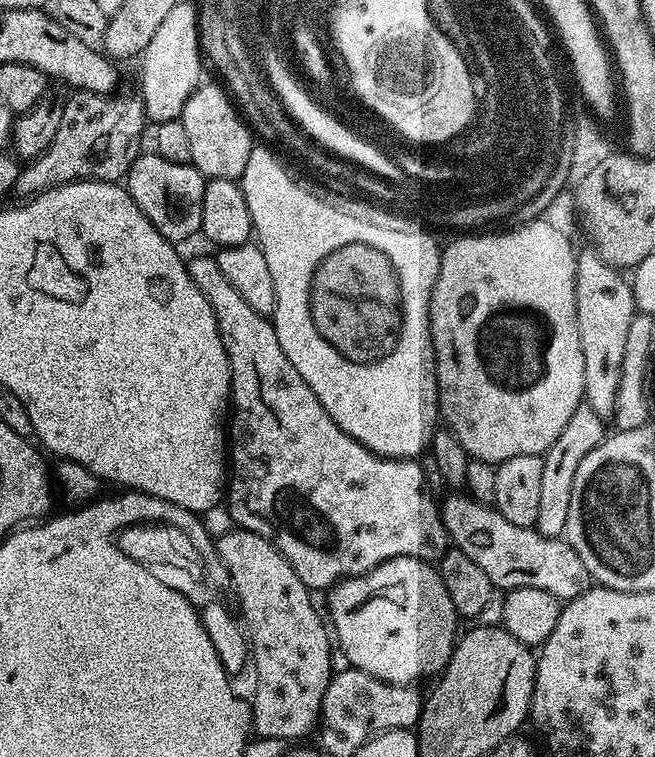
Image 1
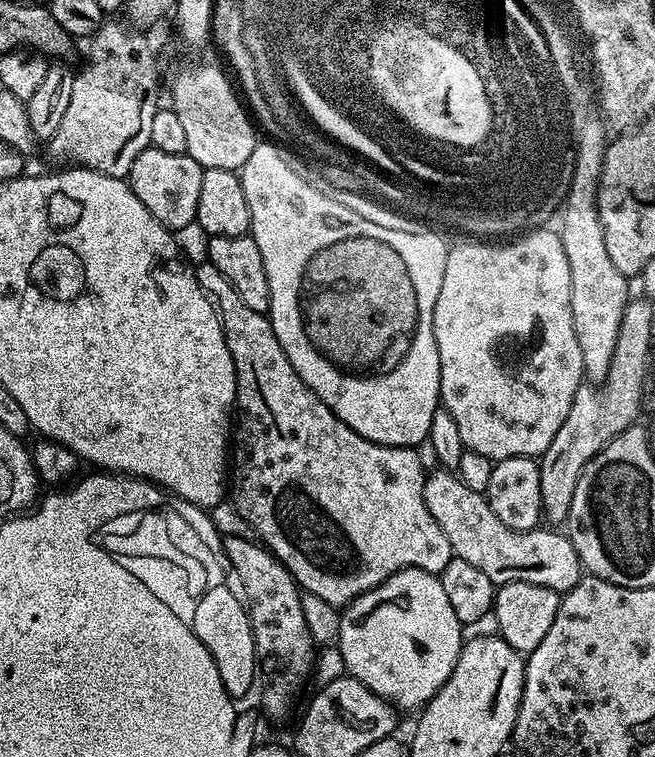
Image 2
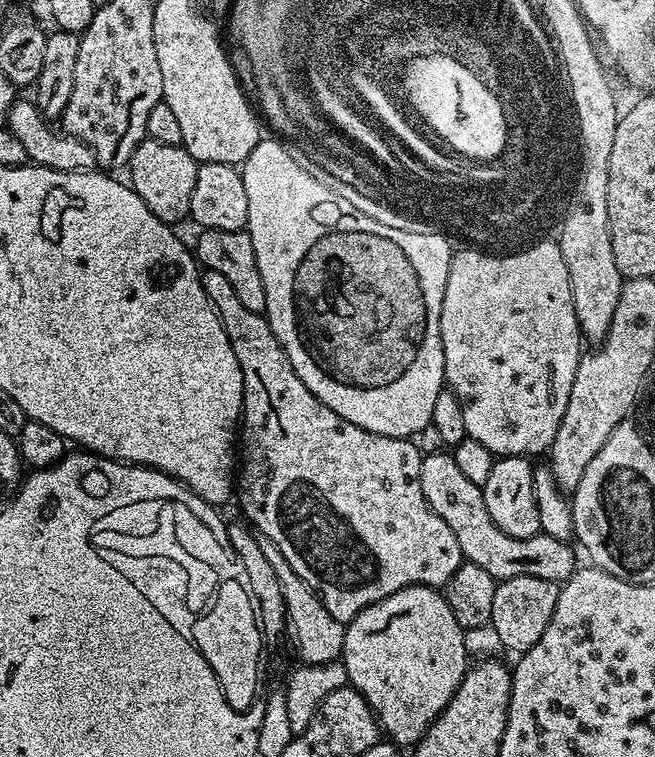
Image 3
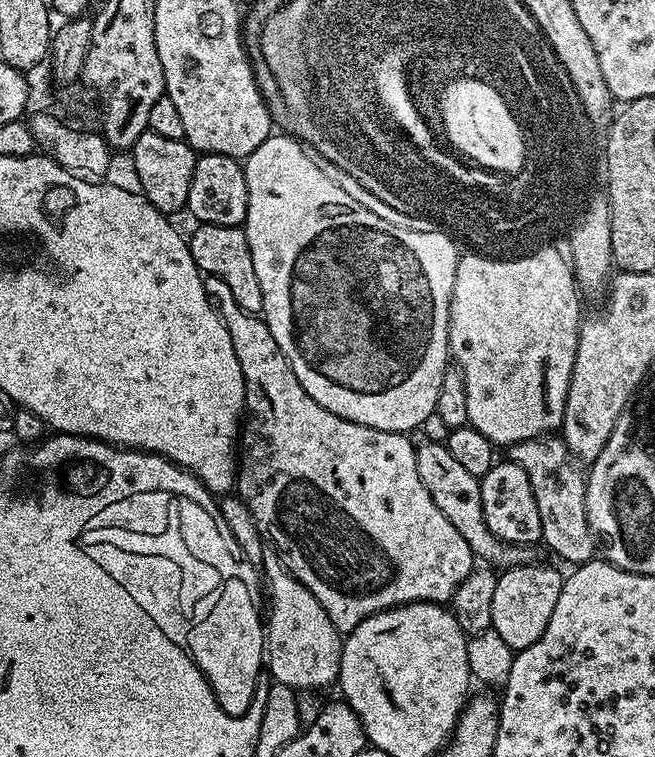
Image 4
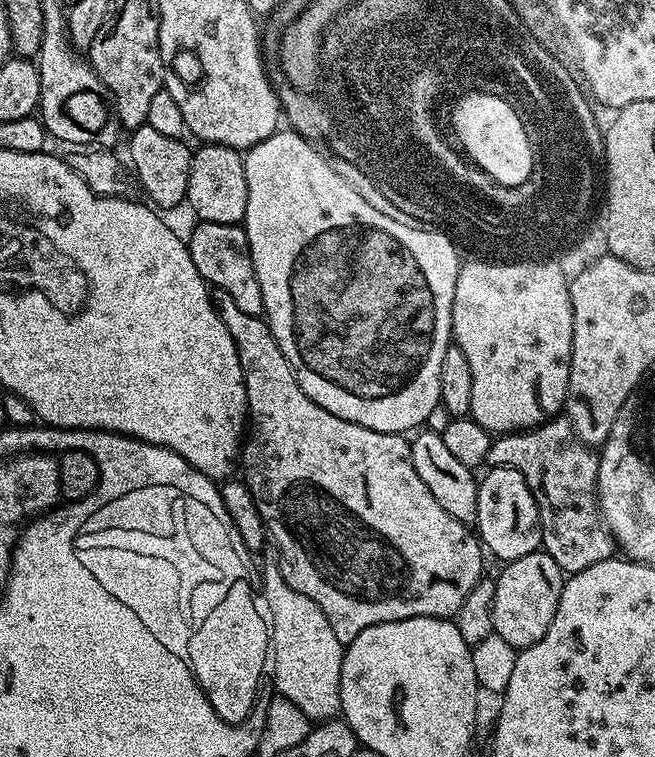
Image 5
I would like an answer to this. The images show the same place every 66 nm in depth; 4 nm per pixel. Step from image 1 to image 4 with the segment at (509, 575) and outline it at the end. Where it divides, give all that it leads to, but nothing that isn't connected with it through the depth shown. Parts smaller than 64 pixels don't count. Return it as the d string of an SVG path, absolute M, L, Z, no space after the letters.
M424 442L417 447L416 461L418 474L422 478L422 486L434 498L434 506L446 514L446 518L458 529L458 534L466 538L466 546L470 546L473 557L496 570L514 568L523 564L534 564L541 559L539 547L530 544L507 544L500 540L490 526L486 526L486 518L482 514L482 494L478 477L467 472L448 452L447 443L434 444Z

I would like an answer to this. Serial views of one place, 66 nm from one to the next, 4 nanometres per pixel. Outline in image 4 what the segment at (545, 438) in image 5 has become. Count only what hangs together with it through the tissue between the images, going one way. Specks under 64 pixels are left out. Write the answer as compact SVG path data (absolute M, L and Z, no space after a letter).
M549 434L518 442L511 445L507 452L507 459L522 466L522 470L526 470L526 478L530 478L534 502L538 502L538 514L542 518L540 538L543 547L548 547L558 559L565 560L568 566L587 564L598 548L586 518L588 482L585 469L566 446L563 435Z

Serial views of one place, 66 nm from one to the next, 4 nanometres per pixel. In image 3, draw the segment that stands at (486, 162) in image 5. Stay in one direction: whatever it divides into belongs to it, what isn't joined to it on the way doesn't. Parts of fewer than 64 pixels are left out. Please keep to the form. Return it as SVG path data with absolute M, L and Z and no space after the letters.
M433 55L409 59L406 66L404 92L413 110L453 148L453 153L461 152L469 156L469 161L479 162L483 156L489 156L491 152L501 153L508 147L508 123L498 98L462 62L449 56Z

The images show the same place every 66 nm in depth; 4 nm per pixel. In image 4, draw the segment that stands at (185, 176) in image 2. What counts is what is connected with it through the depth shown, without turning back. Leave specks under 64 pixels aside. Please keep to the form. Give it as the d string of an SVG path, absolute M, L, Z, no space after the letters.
M146 131L134 142L130 150L132 168L136 171L139 191L159 212L165 214L183 213L188 207L190 194L190 178L194 178L194 166L198 159L195 148L191 148L188 141L162 138L162 134Z

